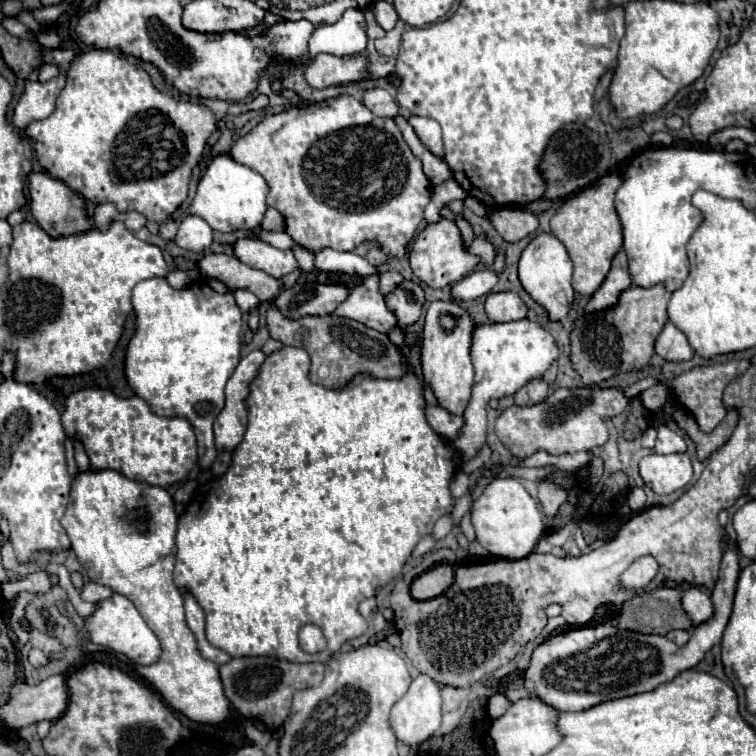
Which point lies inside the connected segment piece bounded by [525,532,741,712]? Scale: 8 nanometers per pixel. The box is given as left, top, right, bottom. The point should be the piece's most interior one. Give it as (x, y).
(626, 663)

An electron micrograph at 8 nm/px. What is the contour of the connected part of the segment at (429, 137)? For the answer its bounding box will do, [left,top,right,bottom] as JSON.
[409,116,443,156]

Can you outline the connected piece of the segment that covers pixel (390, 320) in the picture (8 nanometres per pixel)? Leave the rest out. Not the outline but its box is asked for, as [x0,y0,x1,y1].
[333,274,395,332]

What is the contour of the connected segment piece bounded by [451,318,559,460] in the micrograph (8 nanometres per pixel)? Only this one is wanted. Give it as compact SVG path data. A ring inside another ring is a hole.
M527 318L517 322L505 322L505 324L477 326L477 332L473 332L473 346L471 346L471 360L475 366L473 396L469 400L469 406L465 408L465 426L461 430L461 436L451 442L463 454L463 460L473 458L485 444L487 402L491 398L511 396L529 380L543 376L549 364L557 356L559 356L559 350L553 342L553 336L547 330L543 330L537 322L531 322Z

